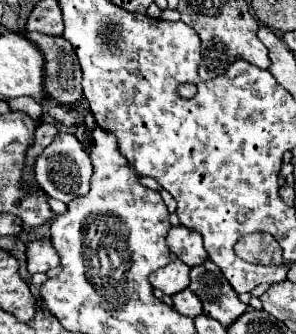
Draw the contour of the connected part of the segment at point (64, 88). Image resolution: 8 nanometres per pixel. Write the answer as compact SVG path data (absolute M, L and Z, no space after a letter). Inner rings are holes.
M24 32L24 36L44 54L44 90L64 106L82 98L82 72L72 44L62 36Z

